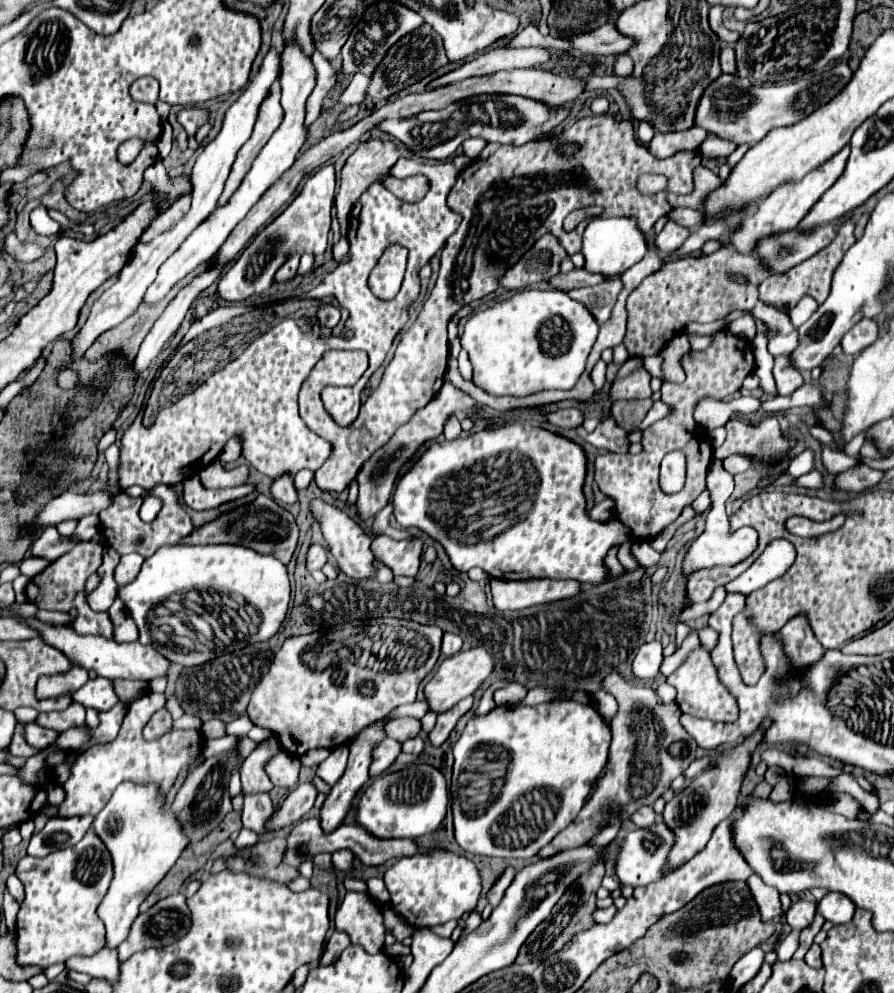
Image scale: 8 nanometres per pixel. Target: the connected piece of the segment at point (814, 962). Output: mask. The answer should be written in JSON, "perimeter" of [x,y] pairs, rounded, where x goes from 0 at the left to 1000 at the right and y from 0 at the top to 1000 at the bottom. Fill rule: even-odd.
{"perimeter":[[[909,951],[905,955],[905,959],[900,961],[900,969],[909,975],[918,975],[918,955],[916,955],[916,951]]]}

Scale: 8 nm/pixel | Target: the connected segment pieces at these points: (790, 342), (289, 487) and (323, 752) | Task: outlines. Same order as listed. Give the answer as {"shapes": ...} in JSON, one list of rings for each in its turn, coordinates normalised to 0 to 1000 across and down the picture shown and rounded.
{"shapes":[[[[889,332],[889,334],[880,336],[880,338],[869,336],[867,340],[862,340],[858,352],[860,352],[862,359],[869,359],[869,356],[885,356],[885,354],[891,350],[891,346],[894,346],[894,344],[891,344],[891,332]]],[[[314,477],[308,481],[305,487],[303,487],[302,495],[312,506],[323,506],[326,508],[326,506],[332,505],[329,482],[323,477]]],[[[362,753],[347,755],[336,762],[336,766],[339,771],[355,771],[361,767],[369,760],[369,758],[369,755]]]]}

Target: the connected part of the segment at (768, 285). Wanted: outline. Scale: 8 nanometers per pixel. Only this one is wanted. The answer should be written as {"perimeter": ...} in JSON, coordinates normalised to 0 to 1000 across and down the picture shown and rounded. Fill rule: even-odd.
{"perimeter":[[[945,224],[945,226],[938,230],[936,240],[934,240],[925,250],[921,250],[916,256],[907,258],[905,262],[896,264],[894,268],[887,268],[885,272],[876,274],[876,276],[865,276],[865,278],[860,278],[858,282],[853,282],[851,288],[849,288],[849,300],[851,300],[853,304],[867,308],[867,310],[874,312],[874,314],[883,314],[883,312],[894,304],[894,300],[900,298],[900,296],[909,298],[916,306],[921,306],[923,300],[927,298],[927,292],[930,292],[930,280],[932,280],[934,268],[938,268],[938,262],[943,260],[943,256],[945,256],[945,254],[956,246],[956,242],[959,242],[956,236],[954,236],[954,230],[956,230],[954,224]]]}

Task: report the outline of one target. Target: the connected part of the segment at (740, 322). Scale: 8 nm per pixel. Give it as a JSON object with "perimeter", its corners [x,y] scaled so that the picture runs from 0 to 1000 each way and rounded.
{"perimeter":[[[831,318],[831,320],[824,320],[824,322],[815,324],[815,334],[827,338],[827,340],[836,340],[840,344],[845,340],[847,330],[845,330],[845,324],[842,324],[840,318]]]}

